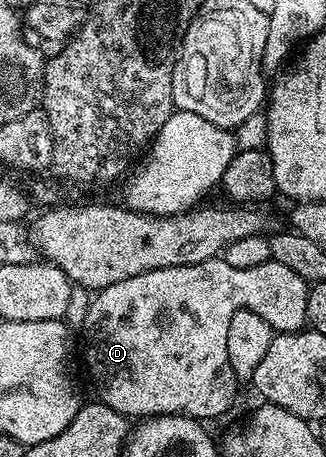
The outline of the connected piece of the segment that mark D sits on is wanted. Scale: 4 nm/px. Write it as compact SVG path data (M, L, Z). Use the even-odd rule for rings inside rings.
M220 256L203 260L198 264L159 267L156 270L142 272L140 275L120 280L116 284L110 284L109 287L102 287L101 290L97 290L91 295L89 312L86 314L86 320L82 327L84 362L88 365L88 374L92 377L93 384L96 385L95 397L132 420L143 420L149 416L161 414L183 414L186 418L197 420L222 417L232 406L232 385L234 385L232 369L226 356L226 332L230 328L230 316L234 316L236 310L258 312L258 316L262 316L262 320L266 320L266 324L270 324L273 331L281 334L294 334L297 330L305 329L308 321L306 304L308 303L309 289L309 283L305 282L302 276L298 276L298 272L277 262L258 264L258 268L234 268L230 264L226 264L223 257Z

